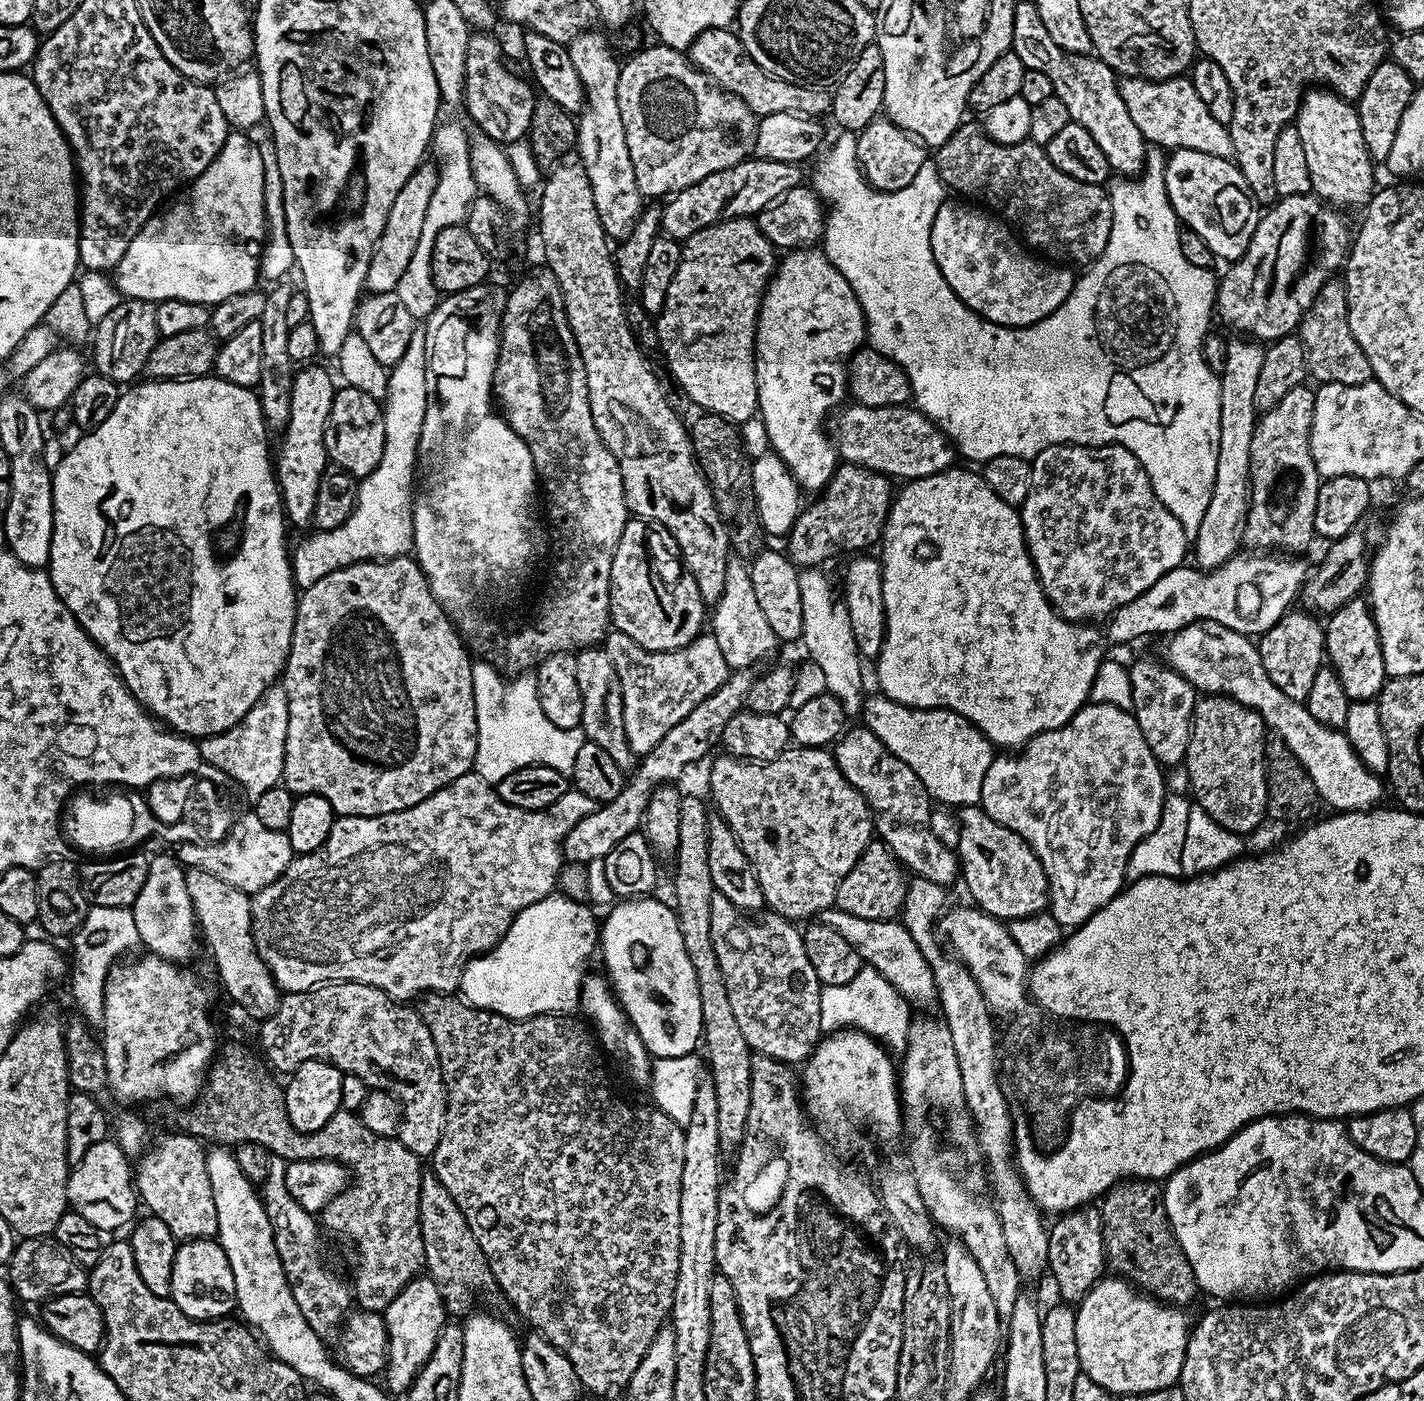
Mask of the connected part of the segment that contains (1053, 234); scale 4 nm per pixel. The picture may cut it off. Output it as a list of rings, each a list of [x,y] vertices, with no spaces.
[[[961,123],[960,129],[941,148],[935,149],[934,163],[945,189],[952,191],[953,188],[961,192],[956,193],[961,197],[987,206],[1005,224],[1022,233],[1023,243],[1033,253],[1043,254],[1049,261],[1063,262],[1068,266],[1088,266],[1097,260],[1106,250],[1106,242],[1110,242],[1112,198],[1109,189],[1104,184],[1078,182],[1078,178],[1062,174],[1039,144],[999,144],[997,140],[990,139],[979,123],[968,123]]]

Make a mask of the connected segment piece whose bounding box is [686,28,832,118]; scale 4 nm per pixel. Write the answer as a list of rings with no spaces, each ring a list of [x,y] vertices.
[[[728,28],[706,29],[704,33],[698,34],[693,39],[686,55],[692,67],[699,68],[701,73],[717,88],[722,88],[730,95],[737,96],[758,118],[770,114],[782,114],[783,112],[792,112],[795,116],[820,118],[823,117],[823,112],[825,115],[831,109],[832,98],[829,89],[812,88],[809,84],[791,84],[785,80],[778,80],[775,76],[768,75],[766,70],[762,70],[762,66],[758,66],[758,62],[754,62],[754,58],[750,58],[750,54],[740,43],[739,35]]]

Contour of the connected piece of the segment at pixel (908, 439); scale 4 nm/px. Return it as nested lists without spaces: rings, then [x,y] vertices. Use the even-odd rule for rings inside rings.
[[[855,402],[849,405],[849,408],[844,406],[839,409],[840,417],[837,418],[836,425],[830,428],[830,436],[841,461],[866,466],[870,470],[882,473],[883,476],[895,478],[897,481],[900,479],[900,482],[921,480],[953,467],[955,460],[952,459],[957,459],[957,449],[949,440],[948,435],[933,420],[928,419],[919,408],[903,404],[891,404],[877,408],[862,406]]]

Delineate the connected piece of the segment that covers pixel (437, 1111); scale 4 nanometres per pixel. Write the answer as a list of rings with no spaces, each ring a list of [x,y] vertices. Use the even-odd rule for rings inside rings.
[[[329,982],[311,988],[309,992],[289,992],[281,995],[280,1004],[275,1008],[269,1016],[263,1017],[260,1028],[260,1048],[263,1059],[267,1061],[273,1069],[275,1067],[283,1074],[291,1074],[295,1072],[297,1066],[307,1060],[327,1060],[329,1064],[333,1064],[339,1068],[341,1073],[349,1072],[350,1074],[358,1074],[358,1078],[362,1078],[362,1082],[366,1082],[369,1089],[388,1092],[394,1096],[400,1103],[400,1130],[398,1138],[402,1142],[402,1146],[406,1146],[406,1150],[410,1150],[415,1156],[421,1158],[431,1157],[432,1151],[438,1146],[438,1142],[442,1138],[442,1130],[446,1126],[446,1114],[448,1113],[448,1091],[444,1088],[444,1075],[440,1069],[440,1055],[436,1049],[434,1038],[430,1034],[430,1030],[424,1025],[424,1019],[420,1017],[419,1011],[412,1012],[403,1003],[397,1002],[392,997],[386,995],[381,988],[375,988],[369,984],[353,984],[351,982]]]

